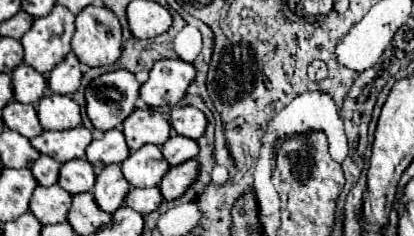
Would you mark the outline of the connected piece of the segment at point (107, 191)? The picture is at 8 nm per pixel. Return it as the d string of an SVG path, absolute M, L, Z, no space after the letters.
M106 165L98 175L96 175L96 185L92 189L96 205L106 211L114 213L122 203L124 195L128 193L130 183L124 179L122 171L118 165Z

